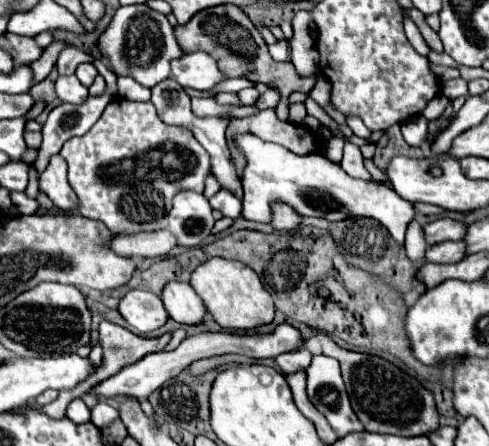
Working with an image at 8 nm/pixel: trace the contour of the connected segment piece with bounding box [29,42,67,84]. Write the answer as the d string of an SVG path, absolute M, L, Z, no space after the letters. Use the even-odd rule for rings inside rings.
M53 42L49 48L45 48L45 52L43 52L43 56L41 56L39 60L35 60L33 64L29 64L29 66L31 66L31 72L33 72L33 84L37 84L37 82L41 82L41 80L45 80L45 78L49 76L51 68L53 68L55 62L57 62L59 52L61 52L65 46L67 46L65 42Z

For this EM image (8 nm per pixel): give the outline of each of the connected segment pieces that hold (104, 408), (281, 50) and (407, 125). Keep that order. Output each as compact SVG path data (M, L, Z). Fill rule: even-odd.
M97 402L97 406L91 408L91 422L93 422L97 428L109 426L117 416L119 416L119 412L117 412L113 406L105 404L105 402Z
M279 40L277 44L269 46L269 52L273 56L273 60L277 62L289 62L289 42L287 40Z
M413 116L401 124L401 132L407 144L421 146L427 136L427 118L425 116Z

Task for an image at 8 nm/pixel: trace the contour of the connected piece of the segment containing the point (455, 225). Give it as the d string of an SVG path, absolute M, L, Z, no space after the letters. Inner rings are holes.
M449 218L427 222L421 228L423 228L423 236L425 236L427 244L437 244L437 242L445 242L445 240L463 240L463 236L467 232L461 222L455 222Z

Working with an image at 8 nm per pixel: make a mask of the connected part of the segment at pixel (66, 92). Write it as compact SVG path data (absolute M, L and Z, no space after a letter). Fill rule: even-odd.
M59 76L55 82L55 90L61 102L69 104L83 104L89 96L89 90L77 80L77 76Z

